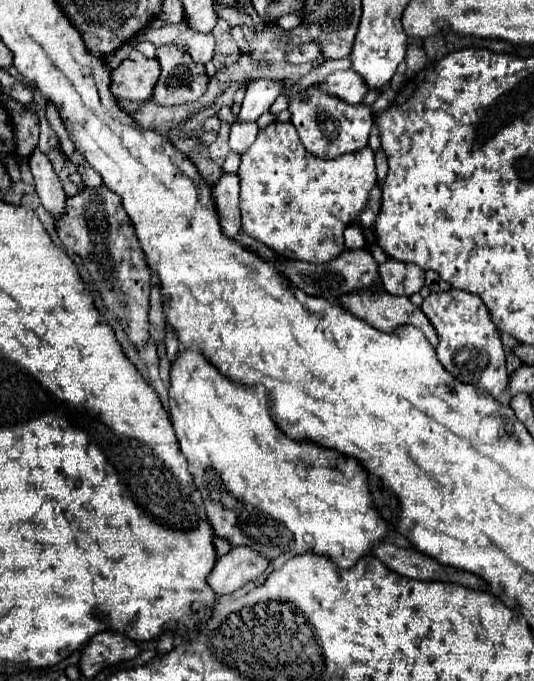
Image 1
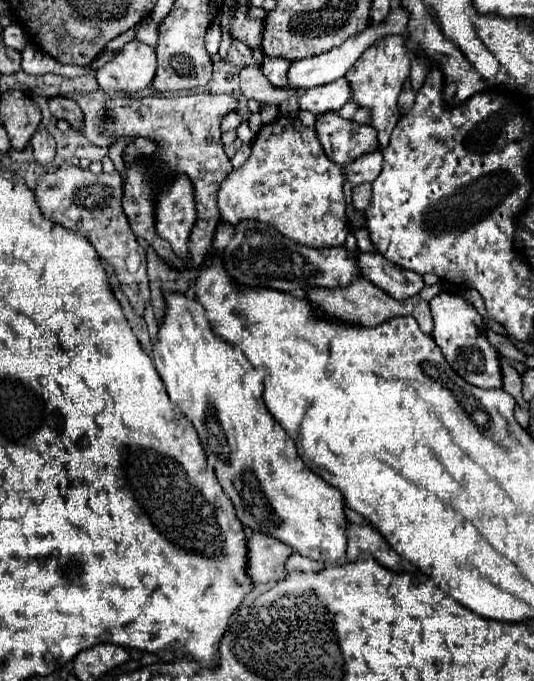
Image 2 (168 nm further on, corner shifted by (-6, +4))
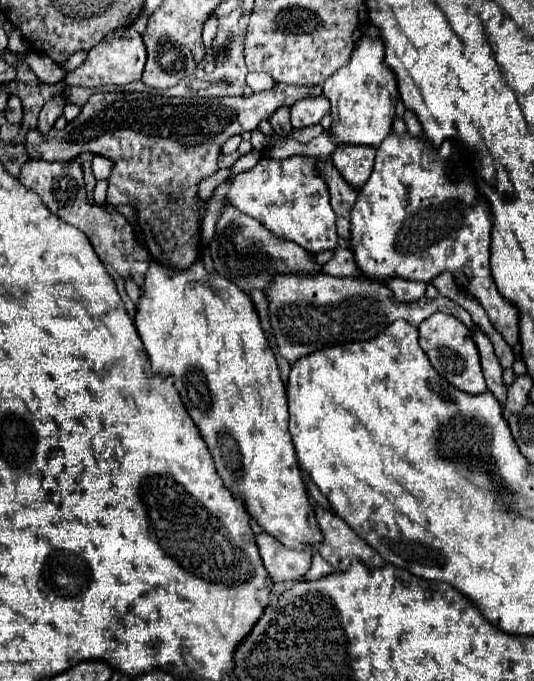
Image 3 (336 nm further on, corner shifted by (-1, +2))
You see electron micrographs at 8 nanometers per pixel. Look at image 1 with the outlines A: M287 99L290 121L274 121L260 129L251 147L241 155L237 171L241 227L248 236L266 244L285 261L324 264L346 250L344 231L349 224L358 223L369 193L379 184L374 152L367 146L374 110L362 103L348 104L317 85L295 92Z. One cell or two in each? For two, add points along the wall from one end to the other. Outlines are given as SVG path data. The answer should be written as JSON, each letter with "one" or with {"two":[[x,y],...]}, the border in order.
{"A":{"two":[[290,121],[296,129],[301,144],[310,153],[319,157],[332,159],[367,146]]}}

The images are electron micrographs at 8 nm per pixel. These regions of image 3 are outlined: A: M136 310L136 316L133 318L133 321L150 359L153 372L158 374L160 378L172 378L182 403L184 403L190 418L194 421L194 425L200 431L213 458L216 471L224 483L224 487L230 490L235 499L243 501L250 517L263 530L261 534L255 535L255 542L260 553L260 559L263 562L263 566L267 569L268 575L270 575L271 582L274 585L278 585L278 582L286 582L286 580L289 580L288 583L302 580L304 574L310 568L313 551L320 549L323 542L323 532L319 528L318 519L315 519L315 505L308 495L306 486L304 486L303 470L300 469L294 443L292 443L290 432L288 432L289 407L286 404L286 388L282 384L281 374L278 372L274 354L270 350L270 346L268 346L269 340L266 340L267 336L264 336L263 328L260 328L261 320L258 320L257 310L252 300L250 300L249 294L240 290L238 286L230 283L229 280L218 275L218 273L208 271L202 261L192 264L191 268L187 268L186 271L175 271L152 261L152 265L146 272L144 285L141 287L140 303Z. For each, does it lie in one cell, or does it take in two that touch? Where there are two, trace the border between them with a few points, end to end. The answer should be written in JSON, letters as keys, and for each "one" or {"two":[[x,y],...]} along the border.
{"A":{"two":[[263,531],[272,535],[288,548],[296,550],[310,548],[313,550]]}}

